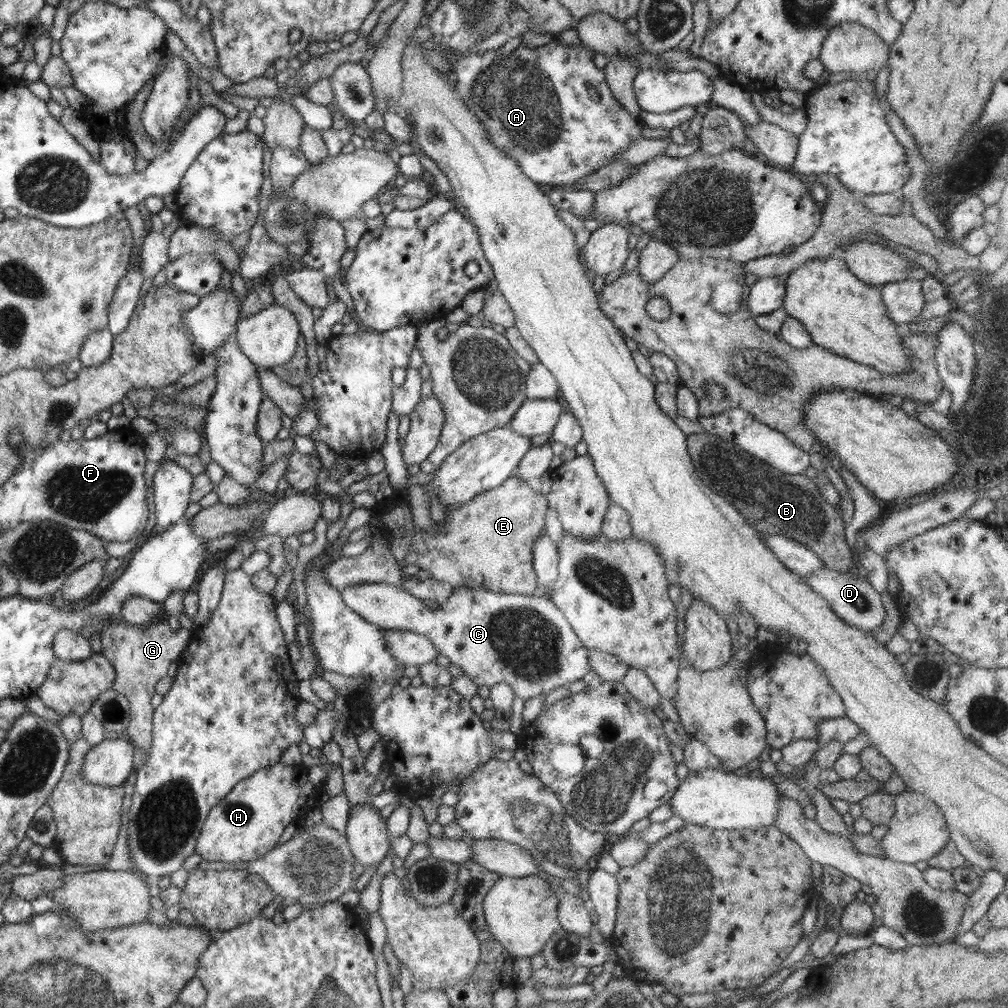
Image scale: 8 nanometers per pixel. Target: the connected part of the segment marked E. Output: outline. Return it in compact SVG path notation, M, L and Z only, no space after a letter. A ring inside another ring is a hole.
M510 476L498 488L477 495L467 504L453 508L446 508L446 515L442 523L436 523L435 536L423 532L413 523L412 507L410 501L399 498L396 494L382 503L378 510L380 521L376 524L378 533L388 540L390 554L398 566L404 568L416 564L419 570L430 573L432 579L441 583L448 583L457 590L466 588L485 588L492 592L508 594L523 594L532 596L537 594L540 586L534 573L534 543L546 534L546 514L549 510L547 496L529 488L527 482Z

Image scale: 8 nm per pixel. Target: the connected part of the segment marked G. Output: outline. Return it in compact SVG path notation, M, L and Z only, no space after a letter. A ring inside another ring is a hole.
M123 620L104 625L99 632L102 638L101 653L112 663L115 670L113 689L123 694L130 703L129 723L125 732L132 738L130 740L133 745L139 746L149 755L155 711L150 699L155 694L154 686L167 675L170 663L176 662L186 650L188 642L192 640L192 632L190 634L190 630L184 630L184 636L180 638L180 634L173 632L165 622L138 626Z

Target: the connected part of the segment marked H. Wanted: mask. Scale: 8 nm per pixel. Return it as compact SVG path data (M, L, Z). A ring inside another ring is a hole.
M278 761L270 767L254 772L252 776L238 782L220 804L212 807L198 835L195 852L208 862L242 862L260 858L278 844L278 838L284 834L288 824L303 826L307 813L320 807L321 793L322 787L314 786L308 780L308 768L304 763L284 766Z

